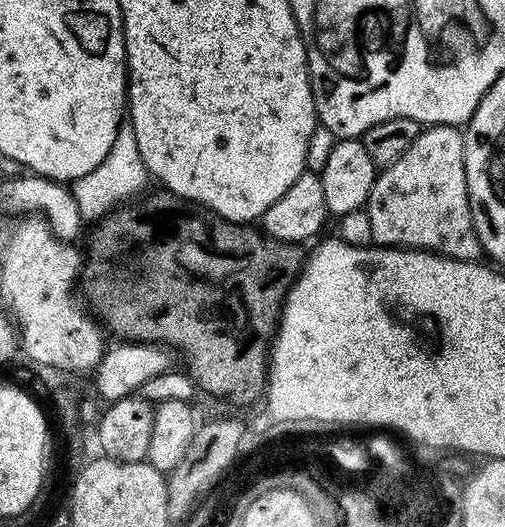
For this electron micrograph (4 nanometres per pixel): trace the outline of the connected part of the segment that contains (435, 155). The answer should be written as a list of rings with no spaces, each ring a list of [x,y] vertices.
[[[433,124],[425,127],[419,134],[418,138],[414,138],[414,142],[410,146],[410,150],[406,150],[406,154],[402,154],[402,158],[398,158],[390,166],[379,169],[376,173],[376,181],[368,195],[366,205],[366,213],[368,212],[368,232],[372,235],[371,243],[376,246],[385,248],[415,248],[421,252],[437,252],[440,256],[449,256],[455,260],[475,260],[479,261],[482,256],[480,239],[474,230],[474,222],[472,221],[472,211],[470,210],[470,198],[468,197],[468,187],[466,186],[466,162],[464,161],[464,132],[459,127],[451,124]]]

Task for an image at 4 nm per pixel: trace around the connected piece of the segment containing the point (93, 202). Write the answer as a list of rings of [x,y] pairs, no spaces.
[[[124,122],[121,123],[118,134],[114,134],[114,144],[110,146],[106,158],[102,158],[102,162],[98,162],[98,166],[94,166],[90,174],[71,181],[70,195],[78,206],[81,221],[99,222],[117,206],[139,197],[149,187],[148,183],[150,183],[148,168],[142,162],[138,138],[134,138],[134,126],[131,122]]]

